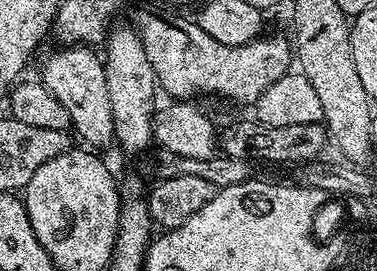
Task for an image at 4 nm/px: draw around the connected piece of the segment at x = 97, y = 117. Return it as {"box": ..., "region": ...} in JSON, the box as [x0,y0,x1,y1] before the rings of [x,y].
{"box":[41,46,115,146],"region":[[[63,46],[43,64],[41,83],[50,90],[53,98],[69,110],[71,128],[79,131],[79,136],[87,146],[107,144],[115,140],[113,126],[113,106],[109,102],[109,90],[105,87],[105,70],[98,51],[87,46]]]}

